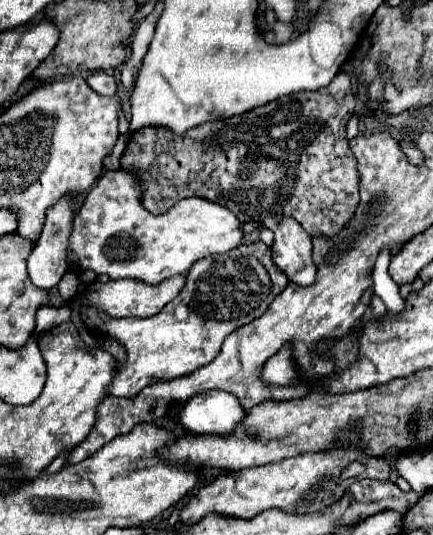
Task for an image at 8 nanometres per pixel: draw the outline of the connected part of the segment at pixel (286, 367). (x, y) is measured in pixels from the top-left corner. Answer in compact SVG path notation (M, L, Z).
M283 347L277 355L273 355L261 369L261 377L273 385L293 383L293 379L297 379L297 369L293 363L291 347Z

